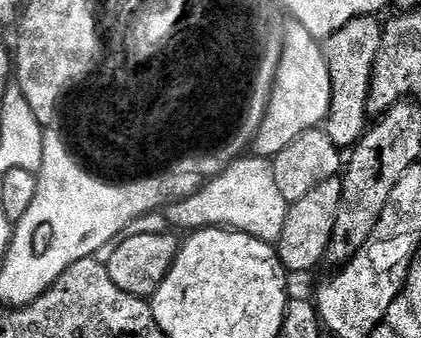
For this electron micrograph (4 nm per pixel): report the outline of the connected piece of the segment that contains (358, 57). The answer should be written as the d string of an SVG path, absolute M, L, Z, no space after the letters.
M363 16L348 20L333 36L325 39L322 51L328 64L332 80L332 104L324 123L328 140L339 148L353 148L362 139L368 129L368 92L372 80L372 68L376 52L380 52L382 43L381 21L374 16Z

